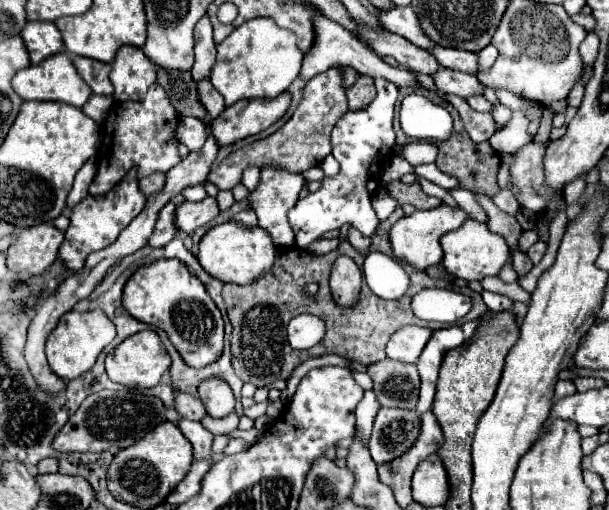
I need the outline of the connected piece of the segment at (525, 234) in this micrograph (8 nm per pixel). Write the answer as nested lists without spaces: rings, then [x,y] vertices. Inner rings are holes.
[[[535,228],[523,231],[519,238],[519,248],[521,251],[527,252],[529,248],[538,241],[539,236]]]

